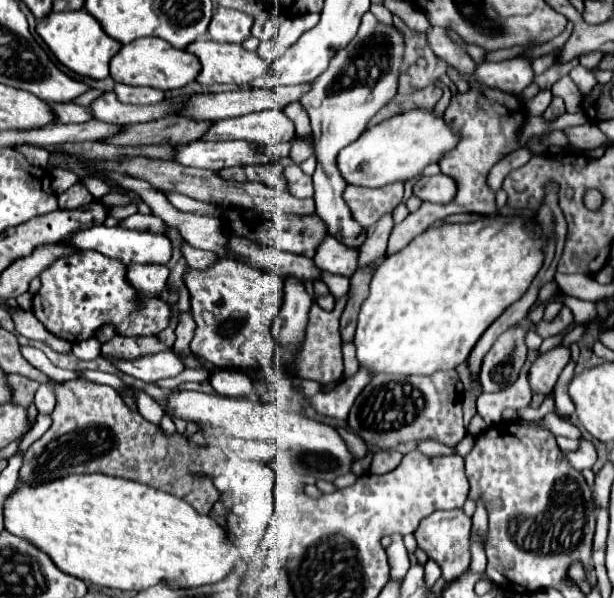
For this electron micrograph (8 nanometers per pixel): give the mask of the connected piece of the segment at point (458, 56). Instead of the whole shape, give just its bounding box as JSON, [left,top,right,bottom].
[428,27,474,75]

